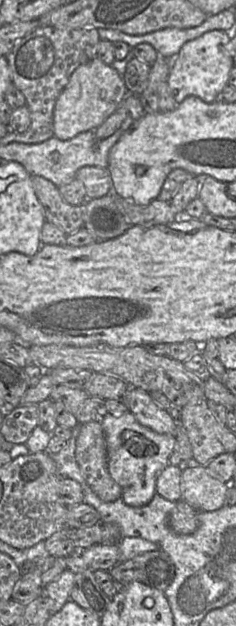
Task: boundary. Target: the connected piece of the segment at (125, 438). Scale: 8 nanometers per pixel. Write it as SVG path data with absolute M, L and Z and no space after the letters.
M131 412L119 417L107 414L102 420L105 435L108 470L122 490L123 501L132 507L147 505L156 494L156 480L169 465L176 439L171 434L159 434L141 425Z

